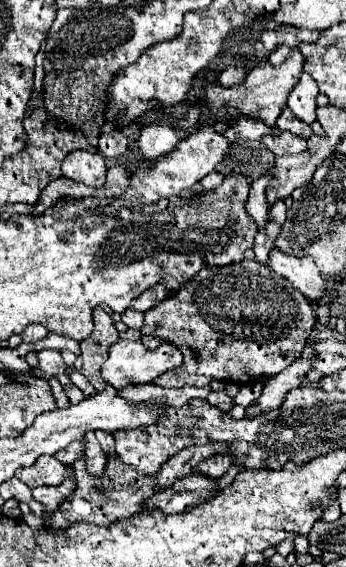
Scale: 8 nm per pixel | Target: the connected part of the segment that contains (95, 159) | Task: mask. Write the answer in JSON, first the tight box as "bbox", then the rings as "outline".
{"bbox":[61,150,107,188],"outline":[[[75,150],[65,156],[61,170],[63,170],[65,178],[85,184],[85,186],[99,188],[105,184],[107,166],[105,166],[105,158],[101,154]]]}

